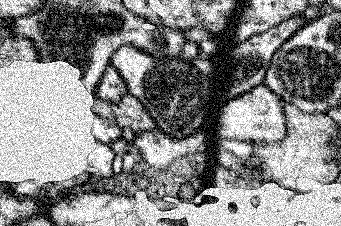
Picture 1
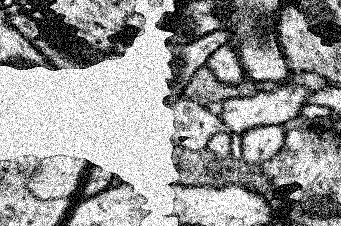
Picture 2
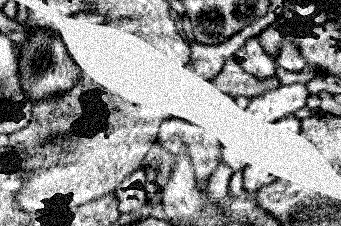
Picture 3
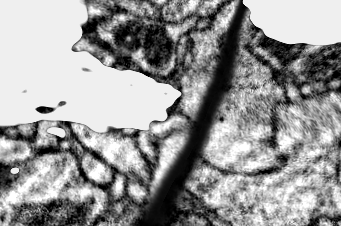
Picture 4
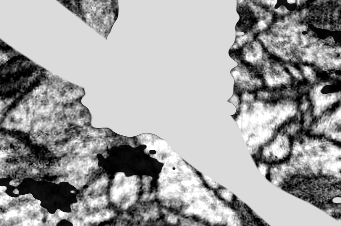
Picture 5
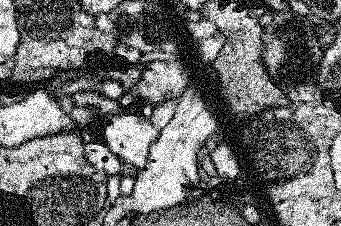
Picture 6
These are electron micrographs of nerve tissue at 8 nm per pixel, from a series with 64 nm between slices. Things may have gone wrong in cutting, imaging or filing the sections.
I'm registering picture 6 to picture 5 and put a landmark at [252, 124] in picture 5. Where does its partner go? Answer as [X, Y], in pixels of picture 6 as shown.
[131, 136]

